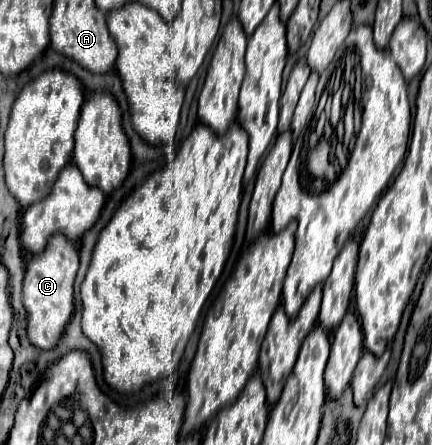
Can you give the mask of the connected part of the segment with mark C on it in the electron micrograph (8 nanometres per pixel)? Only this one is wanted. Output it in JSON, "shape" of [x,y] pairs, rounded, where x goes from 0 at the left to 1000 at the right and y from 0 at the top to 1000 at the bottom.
{"shape":[[[130,535],[111,571],[83,571],[60,589],[60,625],[51,674],[60,692],[60,755],[74,778],[97,787],[120,787],[134,778],[153,728],[171,706],[171,625],[181,611],[181,562],[167,544]]]}

